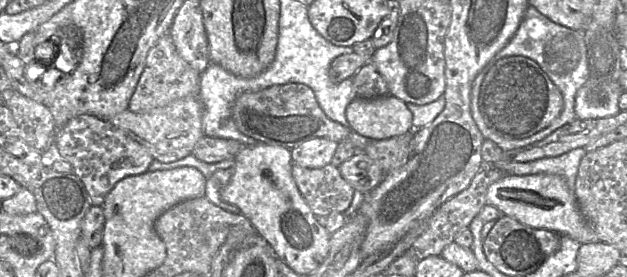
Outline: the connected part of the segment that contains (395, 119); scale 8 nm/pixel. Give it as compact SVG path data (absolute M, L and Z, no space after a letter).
M390 94L375 99L356 97L345 114L352 132L370 140L388 139L413 130L412 113L406 103Z

